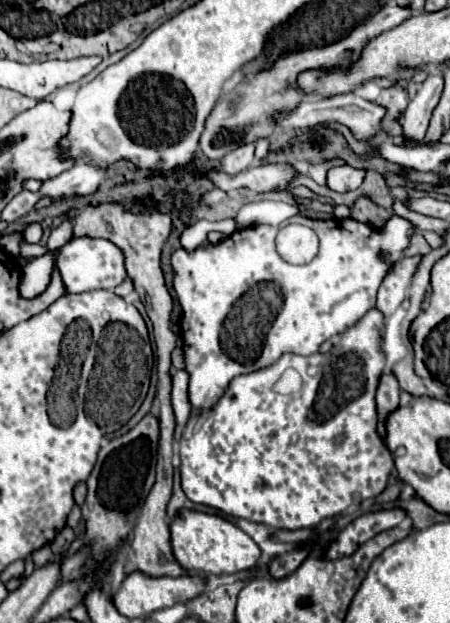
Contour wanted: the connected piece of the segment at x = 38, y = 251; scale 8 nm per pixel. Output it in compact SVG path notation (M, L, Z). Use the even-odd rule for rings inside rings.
M22 241L22 245L20 245L20 257L34 259L34 257L38 257L38 255L42 255L42 253L46 253L46 247L42 247L42 245L28 245L28 243L24 243L24 241Z

